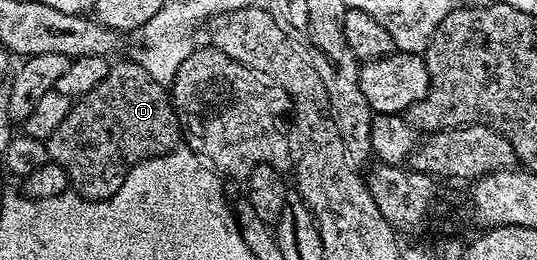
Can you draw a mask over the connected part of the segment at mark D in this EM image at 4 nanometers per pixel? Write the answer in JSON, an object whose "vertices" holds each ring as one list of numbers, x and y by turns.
{"vertices":[[123,61,114,62,107,77,103,77,103,81,99,81,91,93,81,96,70,106,63,123,45,140,45,147,49,150,49,162,59,165,63,173,67,173,70,188,82,199,110,199,136,163,174,151,182,139,183,132,173,112,170,92,140,65]]}

